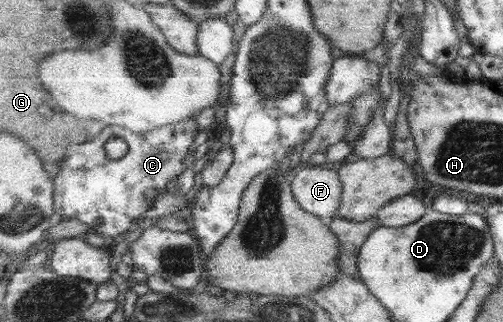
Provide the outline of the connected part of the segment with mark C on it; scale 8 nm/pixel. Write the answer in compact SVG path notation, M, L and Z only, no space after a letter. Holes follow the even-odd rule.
M197 118L157 127L146 135L134 133L134 131L118 127L118 125L110 125L102 131L100 139L90 141L90 143L82 143L82 145L72 144L72 147L67 149L67 156L59 164L60 171L54 178L55 213L85 223L89 232L100 234L106 237L108 241L122 237L126 231L135 228L134 220L144 219L144 213L148 209L152 209L152 205L156 203L156 197L166 193L168 183L178 181L178 177L188 169L184 164L184 157L190 153L190 147L194 145L197 129ZM112 137L120 137L127 143L128 151L124 157L110 159L106 155L104 145Z

